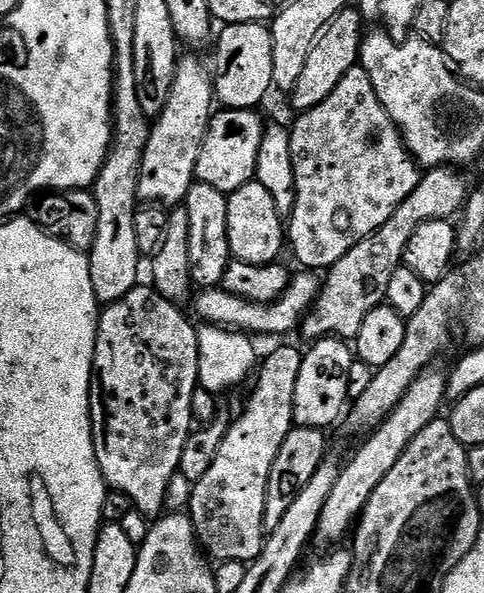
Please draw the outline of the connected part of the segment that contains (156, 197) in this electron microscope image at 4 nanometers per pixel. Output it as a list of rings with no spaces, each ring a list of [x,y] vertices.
[[[182,56],[177,62],[175,83],[167,107],[152,122],[143,163],[139,171],[138,198],[162,207],[182,204],[187,191],[195,184],[199,151],[205,142],[209,121],[215,112],[213,73],[197,57]]]

